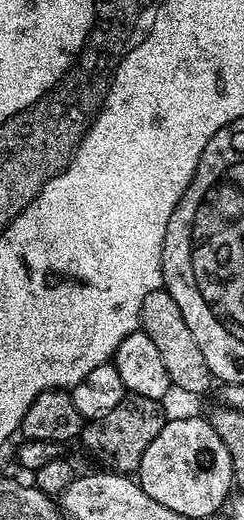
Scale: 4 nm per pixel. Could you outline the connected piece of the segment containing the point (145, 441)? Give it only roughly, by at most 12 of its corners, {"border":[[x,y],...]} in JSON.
{"border":[[126,394],[88,421],[102,469],[136,473],[167,419],[162,401]]}

